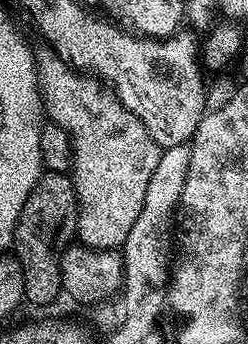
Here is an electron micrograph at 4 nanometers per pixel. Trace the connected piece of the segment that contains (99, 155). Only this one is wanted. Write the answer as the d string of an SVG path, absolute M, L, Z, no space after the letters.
M51 48L42 50L42 53L40 50L36 54L36 59L37 85L41 88L44 116L52 124L66 129L73 140L71 176L77 192L77 237L80 244L92 249L117 249L124 244L143 208L147 183L158 166L162 148L155 143L155 139L151 139L141 120L123 107L108 85L96 76L70 67L65 58Z

